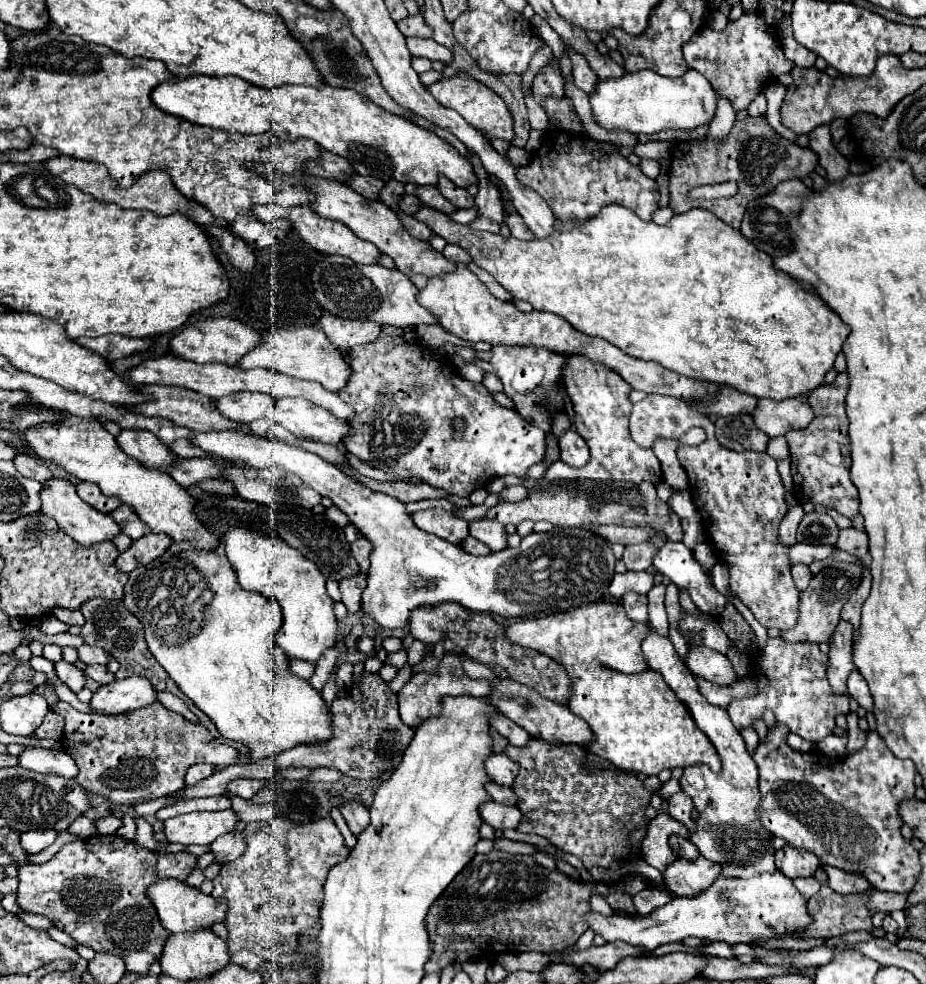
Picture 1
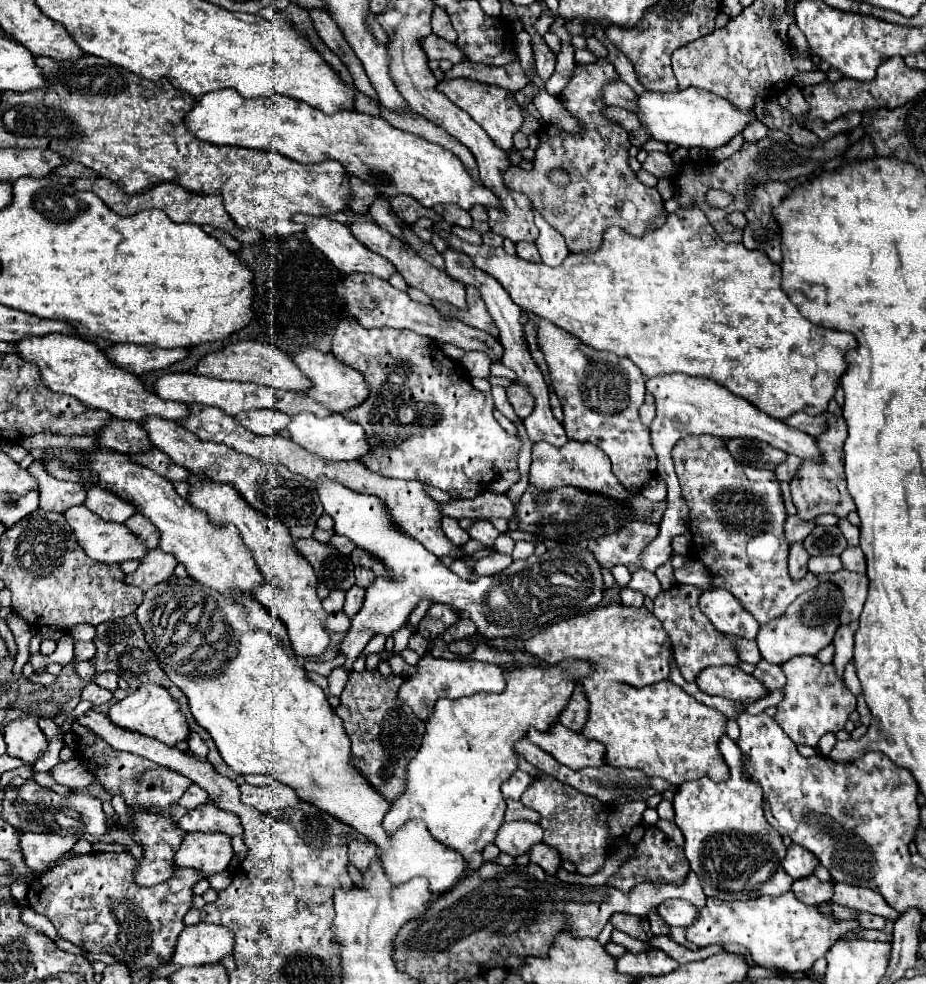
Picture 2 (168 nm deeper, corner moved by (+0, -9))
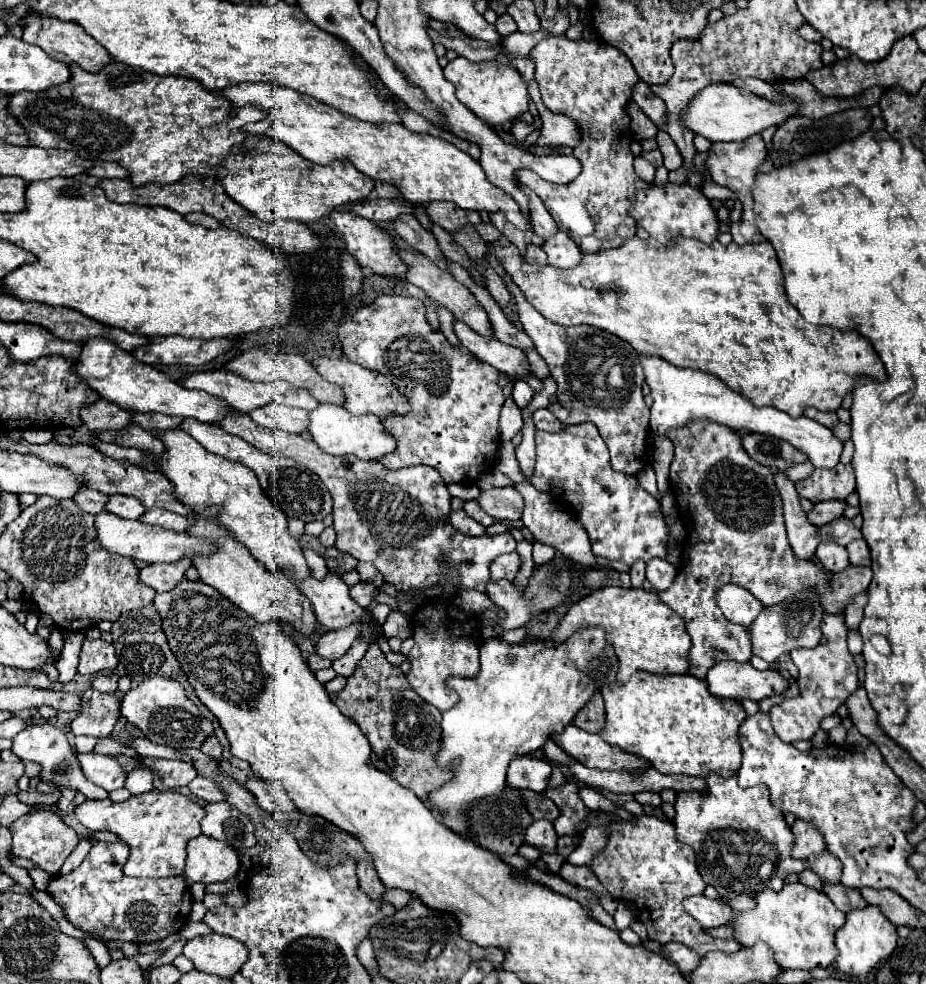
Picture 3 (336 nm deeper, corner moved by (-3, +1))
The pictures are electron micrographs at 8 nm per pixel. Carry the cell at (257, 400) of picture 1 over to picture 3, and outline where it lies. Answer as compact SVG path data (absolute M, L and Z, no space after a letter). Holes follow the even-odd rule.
M269 403L261 409L257 407L249 413L249 417L263 427L281 429L289 433L301 433L307 429L307 423L309 423L309 413L305 409L295 409L295 407L277 405L277 403Z

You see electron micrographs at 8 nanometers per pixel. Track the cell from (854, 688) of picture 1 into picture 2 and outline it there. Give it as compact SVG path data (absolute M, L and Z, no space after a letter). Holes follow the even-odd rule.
M850 661L850 663L846 665L846 671L844 671L844 681L846 681L846 687L848 687L854 695L860 695L860 693L862 693L862 687L860 687L860 681L858 681L858 675L856 675L854 661Z

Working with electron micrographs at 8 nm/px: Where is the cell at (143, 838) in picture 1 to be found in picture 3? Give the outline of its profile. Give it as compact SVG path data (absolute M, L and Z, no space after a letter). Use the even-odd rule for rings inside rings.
M81 753L77 755L81 771L89 781L95 785L113 791L121 789L124 786L127 773L121 769L121 765L113 757L97 755L97 753Z

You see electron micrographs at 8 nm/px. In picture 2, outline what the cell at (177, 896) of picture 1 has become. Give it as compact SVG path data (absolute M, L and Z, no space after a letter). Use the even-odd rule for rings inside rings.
M198 923L180 933L172 963L194 967L216 965L228 955L234 955L232 933L220 925Z

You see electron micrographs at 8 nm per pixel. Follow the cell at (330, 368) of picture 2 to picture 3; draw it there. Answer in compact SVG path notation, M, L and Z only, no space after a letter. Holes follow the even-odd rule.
M321 357L315 363L315 369L331 383L337 383L343 389L345 401L343 407L353 413L353 415L363 415L363 413L373 413L373 415L391 415L391 413L405 413L409 409L409 403L405 403L405 397L401 393L397 393L395 385L391 385L391 381L377 373L377 371L369 371L357 363L351 363L349 359L329 359L329 357Z

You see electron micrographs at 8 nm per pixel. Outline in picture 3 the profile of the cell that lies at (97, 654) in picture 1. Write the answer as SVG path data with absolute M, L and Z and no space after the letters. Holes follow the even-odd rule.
M111 673L111 675L99 675L95 681L93 681L93 689L99 689L99 691L105 691L105 693L115 693L117 691L117 675Z

